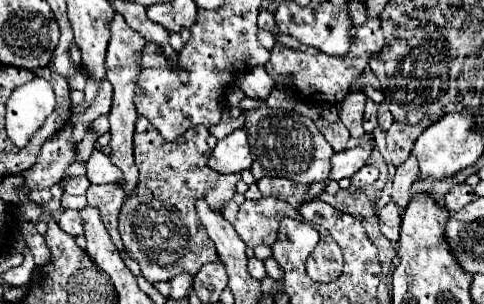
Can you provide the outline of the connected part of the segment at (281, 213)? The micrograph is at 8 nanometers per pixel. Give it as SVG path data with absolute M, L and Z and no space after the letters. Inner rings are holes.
M261 197L257 201L245 201L239 205L233 227L243 243L253 249L257 245L273 245L277 241L277 223L283 217L301 219L299 211L289 203L275 197Z

